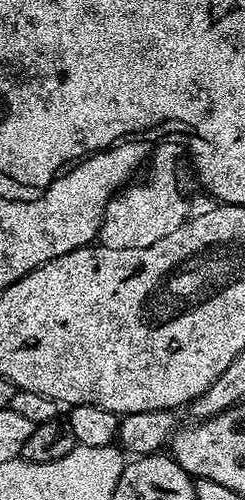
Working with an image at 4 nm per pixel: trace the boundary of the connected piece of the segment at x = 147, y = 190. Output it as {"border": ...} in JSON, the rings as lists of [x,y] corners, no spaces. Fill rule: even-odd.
{"border":[[[168,142],[157,143],[160,145],[153,150],[152,156],[150,152],[150,159],[146,164],[148,173],[145,174],[144,180],[137,179],[135,182],[121,188],[106,206],[104,221],[100,227],[100,235],[98,237],[99,243],[103,247],[110,250],[130,250],[131,248],[154,246],[154,242],[162,242],[162,238],[166,238],[166,234],[174,234],[174,230],[178,230],[192,217],[206,214],[214,206],[213,201],[207,195],[199,194],[200,196],[191,196],[190,193],[184,192],[183,186],[180,185],[181,145],[179,148],[176,144],[164,143]]]}

